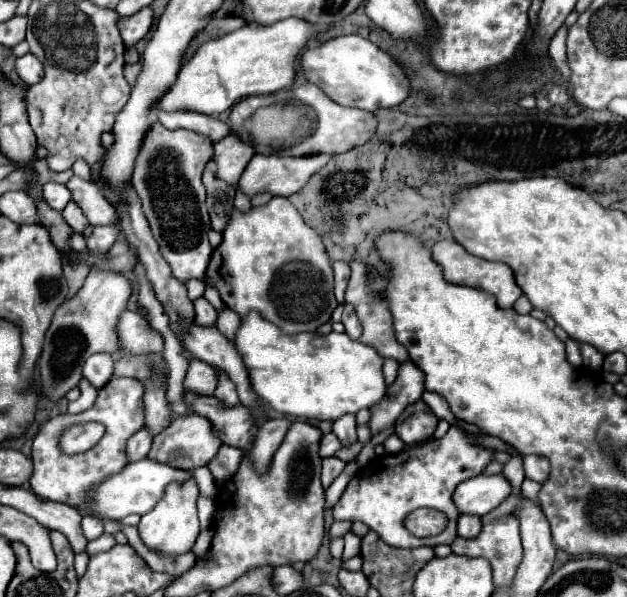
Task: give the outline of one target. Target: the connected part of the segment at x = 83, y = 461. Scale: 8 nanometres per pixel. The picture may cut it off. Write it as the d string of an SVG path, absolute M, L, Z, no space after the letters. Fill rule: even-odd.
M119 377L111 379L101 391L99 397L93 405L93 409L79 413L79 415L57 415L49 421L45 421L39 429L39 433L33 439L31 447L31 459L33 459L33 473L29 477L31 489L37 497L47 499L47 501L57 501L73 507L81 507L87 501L89 489L105 481L105 477L119 473L127 465L127 455L125 455L125 443L127 439L137 433L143 425L143 409L141 409L141 395L143 395L143 383L137 379L129 377ZM87 421L101 421L105 425L105 435L103 439L89 451L85 453L75 453L75 455L65 455L59 449L59 437L61 429L77 425L77 423L87 423Z

